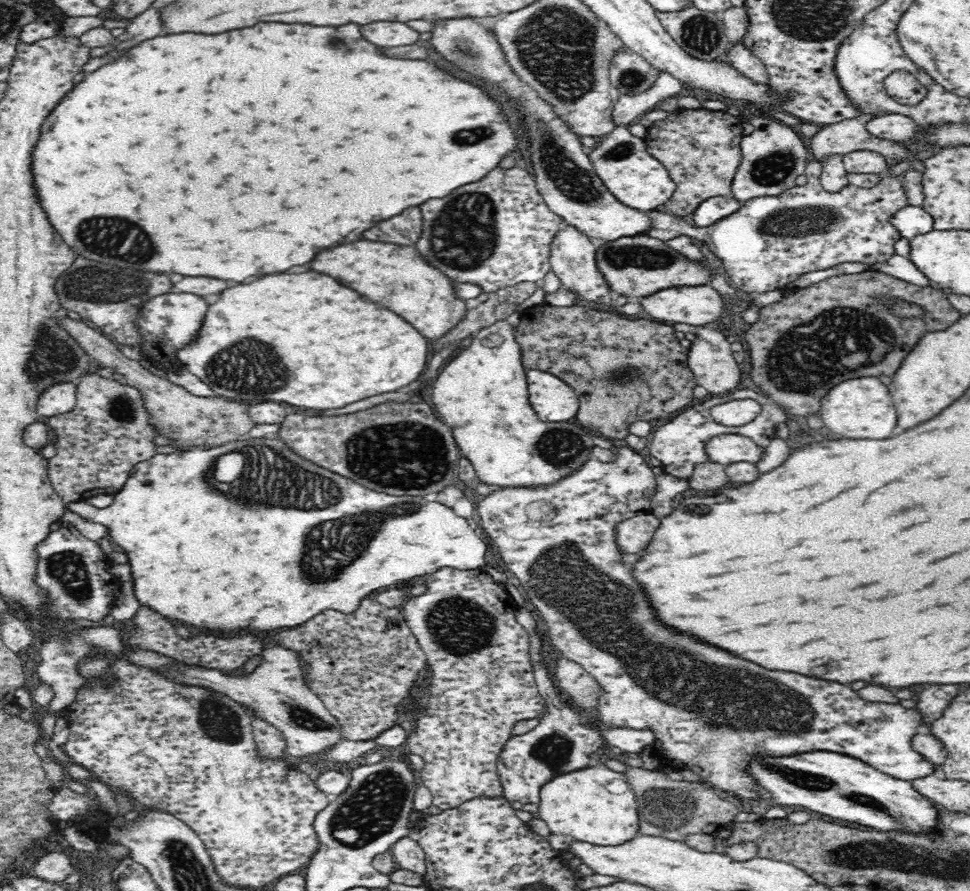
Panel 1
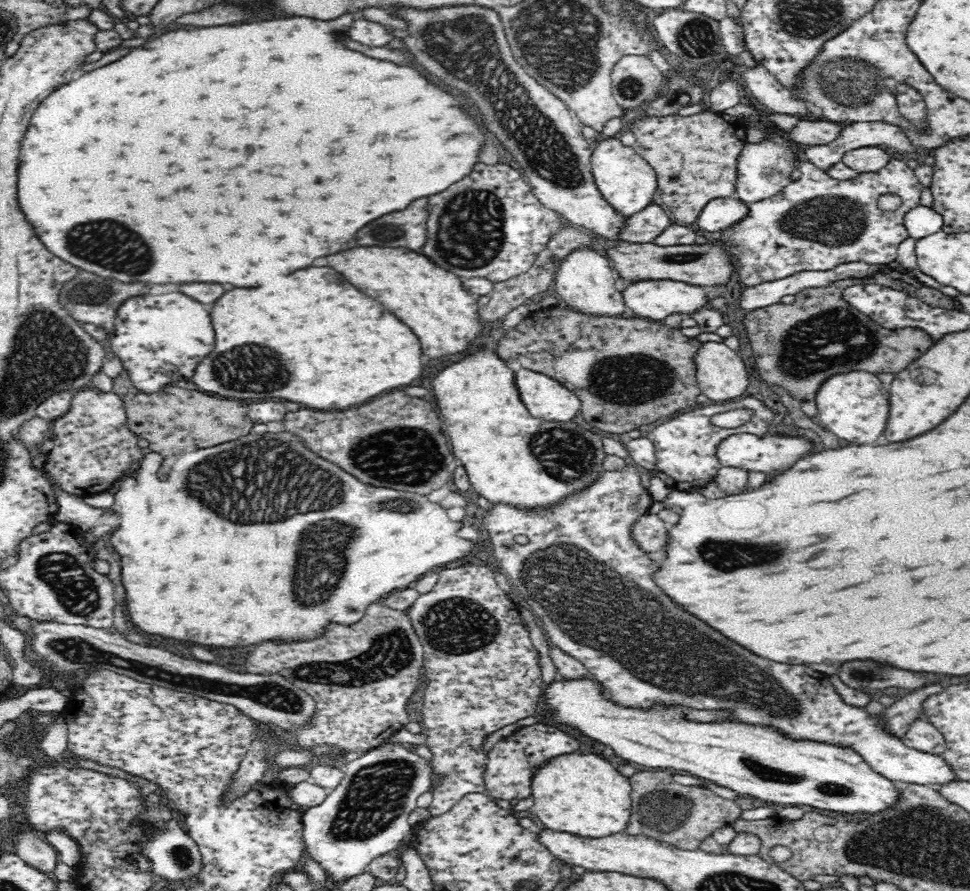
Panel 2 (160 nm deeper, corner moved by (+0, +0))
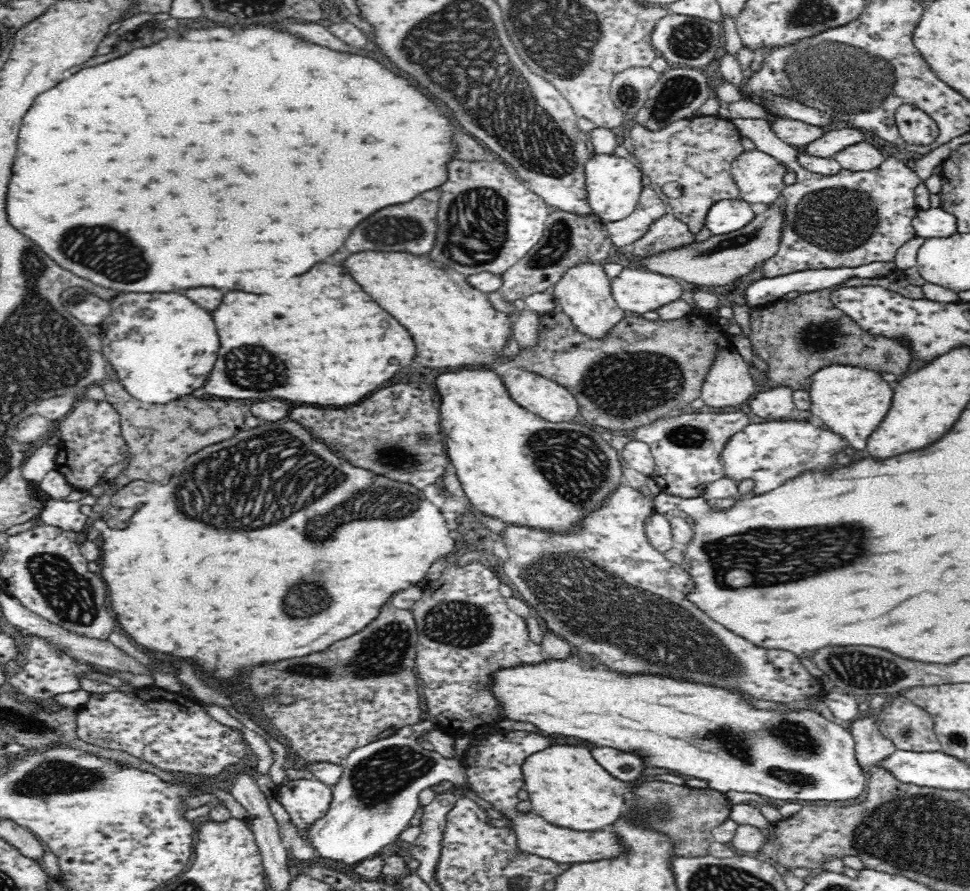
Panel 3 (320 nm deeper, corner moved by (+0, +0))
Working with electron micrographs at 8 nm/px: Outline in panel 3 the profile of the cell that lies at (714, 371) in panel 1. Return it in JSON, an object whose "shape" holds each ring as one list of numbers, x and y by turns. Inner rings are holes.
{"shape":[[732,346,715,350,713,361,701,384,701,398,711,407,737,406,754,392,748,364]]}

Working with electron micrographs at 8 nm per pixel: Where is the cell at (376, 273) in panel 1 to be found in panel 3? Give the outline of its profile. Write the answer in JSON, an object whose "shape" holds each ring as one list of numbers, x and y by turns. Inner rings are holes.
{"shape":[[356,252,348,256,342,266,364,288,364,292,368,292,378,304,382,304,384,310,388,310,402,326,410,330,418,348,418,362,434,368,440,366,455,370,484,362,488,366,492,360,507,353,505,346,513,338,514,319,494,310,486,294,472,288,464,275,450,268,442,268,442,264,428,260,426,256,414,256,410,252]]}

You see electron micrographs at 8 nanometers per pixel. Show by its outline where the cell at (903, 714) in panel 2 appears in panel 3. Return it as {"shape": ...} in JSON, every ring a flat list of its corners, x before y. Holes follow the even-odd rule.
{"shape":[[870,712,863,720,855,720,851,734,855,740,858,763,864,767,874,767,884,757,897,750,894,740,888,739,880,729,879,716]]}

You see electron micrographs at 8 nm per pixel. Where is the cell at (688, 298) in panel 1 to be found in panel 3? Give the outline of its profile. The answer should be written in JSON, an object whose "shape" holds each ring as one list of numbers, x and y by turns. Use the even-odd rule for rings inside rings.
{"shape":[[627,266,611,280,612,294,626,312,656,312,666,304,681,300,686,288,679,279]]}

